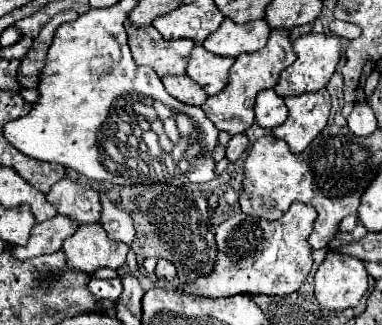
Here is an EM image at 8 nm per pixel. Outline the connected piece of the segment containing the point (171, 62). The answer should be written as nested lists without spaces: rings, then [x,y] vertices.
[[[128,20],[126,32],[136,64],[150,66],[160,78],[184,74],[190,50],[194,48],[192,40],[164,40],[154,26],[138,30]]]

